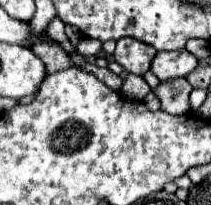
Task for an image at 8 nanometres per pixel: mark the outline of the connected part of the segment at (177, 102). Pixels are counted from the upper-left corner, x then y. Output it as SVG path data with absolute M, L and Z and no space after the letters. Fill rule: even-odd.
M169 79L169 83L159 83L153 93L161 103L161 111L171 115L183 115L189 111L189 93L191 85L187 79Z

